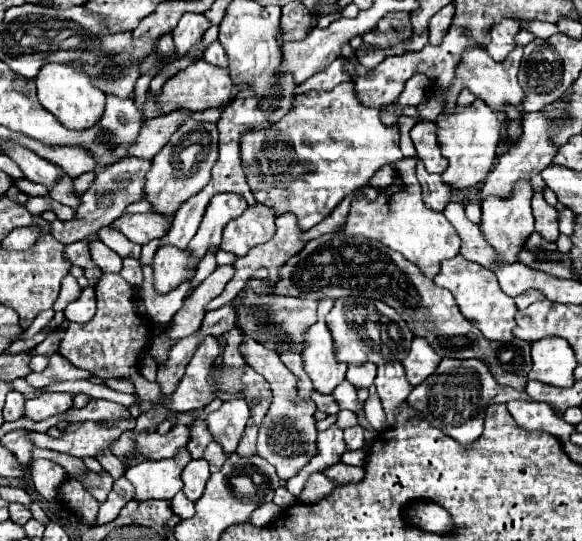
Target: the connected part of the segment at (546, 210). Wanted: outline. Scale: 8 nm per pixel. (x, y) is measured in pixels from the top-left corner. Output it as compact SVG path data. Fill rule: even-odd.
M536 192L532 198L532 210L536 218L536 232L548 238L550 242L556 242L558 238L558 210L550 204L546 204L542 192Z

